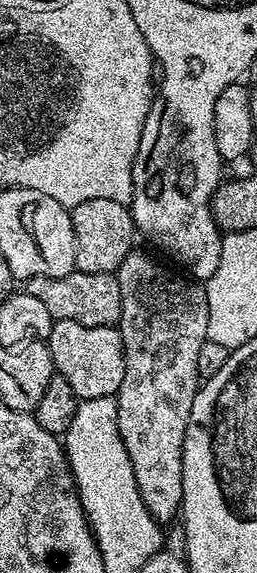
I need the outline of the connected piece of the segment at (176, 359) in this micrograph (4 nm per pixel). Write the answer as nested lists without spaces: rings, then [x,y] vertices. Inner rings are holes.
[[[134,249],[127,257],[123,257],[115,274],[119,281],[119,293],[123,297],[119,330],[125,350],[123,385],[119,385],[115,396],[119,437],[123,437],[127,455],[131,457],[131,465],[135,469],[135,479],[139,485],[139,493],[143,497],[143,505],[147,505],[151,517],[157,523],[169,525],[178,518],[181,510],[183,497],[183,449],[181,446],[191,417],[191,405],[195,401],[199,386],[197,373],[199,349],[209,337],[207,293],[200,282],[189,277],[180,279],[179,276],[172,275],[159,260],[144,255],[140,249]]]

